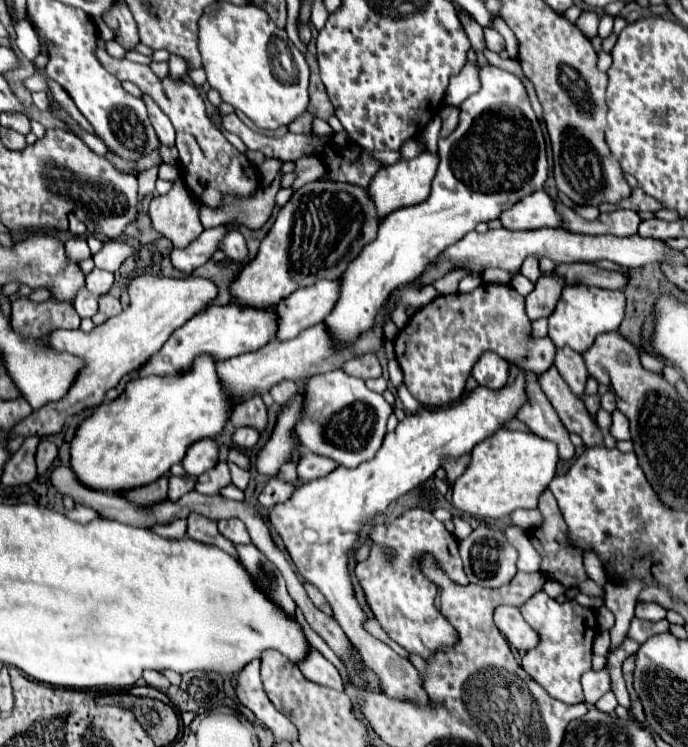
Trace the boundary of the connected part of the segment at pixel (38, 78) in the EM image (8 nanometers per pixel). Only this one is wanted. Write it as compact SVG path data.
M35 71L33 77L25 79L23 85L25 85L29 91L45 91L45 93L49 91L49 87L47 87L47 83L45 83L45 79L43 79L43 75L41 75L39 71Z

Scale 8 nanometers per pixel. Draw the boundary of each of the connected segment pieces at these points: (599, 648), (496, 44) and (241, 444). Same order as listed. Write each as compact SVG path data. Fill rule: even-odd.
M599 630L593 641L592 651L594 655L607 656L610 647L610 633L608 630Z
M485 29L485 43L487 43L487 49L491 49L495 53L499 53L499 51L505 49L503 37L497 31L493 31L493 29Z
M241 427L233 433L233 445L239 449L251 449L259 441L259 433L251 427Z

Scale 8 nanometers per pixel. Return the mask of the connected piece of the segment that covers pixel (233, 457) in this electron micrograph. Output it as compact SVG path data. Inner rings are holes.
M235 447L229 451L229 461L237 463L241 469L251 469L251 461L249 461L249 457L247 457L243 451L235 449Z

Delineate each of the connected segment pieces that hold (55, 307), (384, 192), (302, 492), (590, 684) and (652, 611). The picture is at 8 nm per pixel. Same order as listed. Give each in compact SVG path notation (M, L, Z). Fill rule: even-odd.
M19 297L11 303L13 327L25 337L45 337L55 329L79 329L81 317L67 303L31 303L27 297Z
M425 151L425 153L421 153L421 155L413 157L413 159L401 159L395 165L389 165L389 167L379 169L379 173L373 177L373 181L371 181L369 189L367 189L369 195L371 195L371 199L377 205L377 213L381 217L385 217L385 215L389 215L395 209L401 209L403 205L423 203L429 197L431 181L435 177L437 165L439 165L437 153Z
M519 373L513 385L499 391L477 387L475 391L467 393L467 397L457 399L447 407L421 409L419 413L405 417L393 433L385 435L381 449L371 461L365 461L355 469L339 465L335 471L331 471L331 475L297 487L285 503L271 509L271 525L279 531L297 571L325 595L333 609L333 617L349 641L359 649L365 665L377 675L381 689L389 697L411 701L421 699L421 703L427 699L423 687L419 685L421 677L415 667L411 667L411 663L397 655L389 645L371 637L363 629L361 623L367 619L367 615L359 607L349 581L349 549L355 545L359 539L359 529L369 523L369 519L385 511L397 497L427 481L441 467L443 457L461 457L479 441L491 437L503 427L505 421L515 417L525 401L525 379L523 373Z
M605 667L599 671L587 671L581 675L581 685L583 685L585 703L595 705L611 689L611 677Z
M637 603L635 615L645 621L661 621L661 619L665 619L665 609L655 603Z

